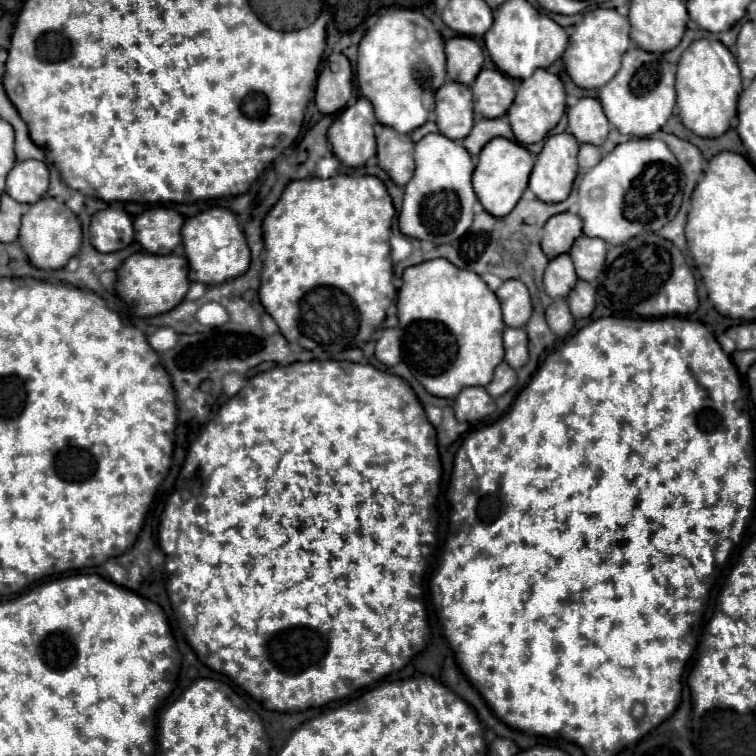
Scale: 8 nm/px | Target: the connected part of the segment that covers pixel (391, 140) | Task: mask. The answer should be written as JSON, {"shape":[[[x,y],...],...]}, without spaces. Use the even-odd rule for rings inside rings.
{"shape":[[[375,125],[377,137],[377,159],[379,167],[399,185],[409,183],[415,171],[413,163],[413,141],[409,135],[401,135],[385,125]]]}

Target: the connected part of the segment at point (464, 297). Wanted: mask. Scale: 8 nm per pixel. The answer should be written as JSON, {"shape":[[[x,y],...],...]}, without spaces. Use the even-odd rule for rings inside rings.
{"shape":[[[447,259],[407,267],[397,309],[403,333],[403,361],[431,395],[453,399],[463,387],[491,383],[495,367],[505,357],[505,323],[495,293],[477,273],[459,269]]]}

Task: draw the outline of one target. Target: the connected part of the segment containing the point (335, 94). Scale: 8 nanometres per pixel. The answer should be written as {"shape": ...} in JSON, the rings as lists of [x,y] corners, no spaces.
{"shape":[[[341,53],[329,55],[317,81],[315,93],[317,109],[323,115],[339,113],[351,99],[351,89],[353,89],[353,71],[347,57]]]}

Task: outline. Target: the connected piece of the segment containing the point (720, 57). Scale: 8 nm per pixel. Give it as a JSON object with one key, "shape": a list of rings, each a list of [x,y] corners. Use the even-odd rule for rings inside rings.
{"shape":[[[711,39],[693,41],[681,55],[675,74],[675,107],[671,117],[683,121],[699,137],[721,137],[737,113],[741,93],[741,73],[731,51]]]}

